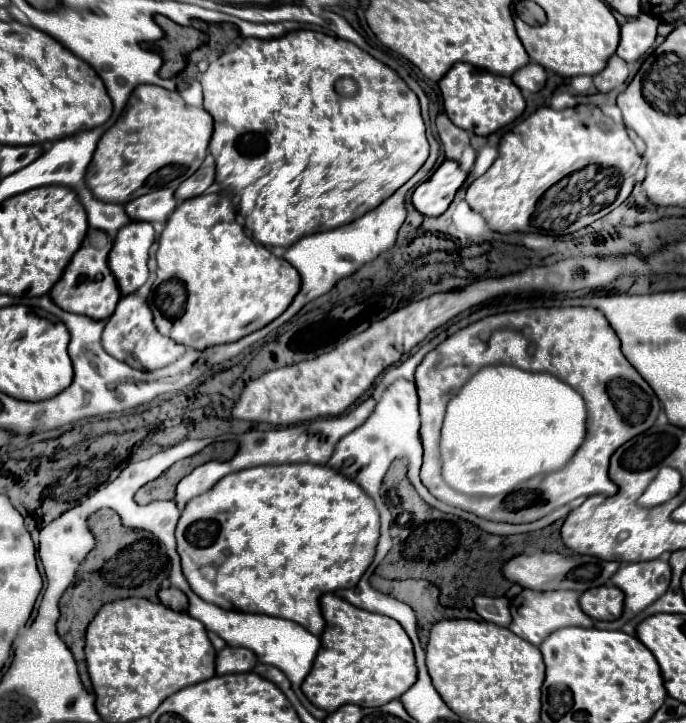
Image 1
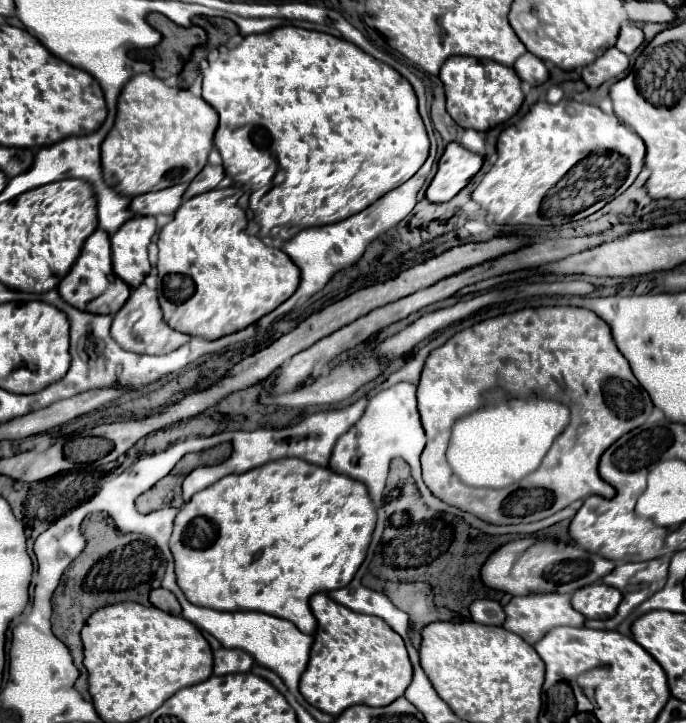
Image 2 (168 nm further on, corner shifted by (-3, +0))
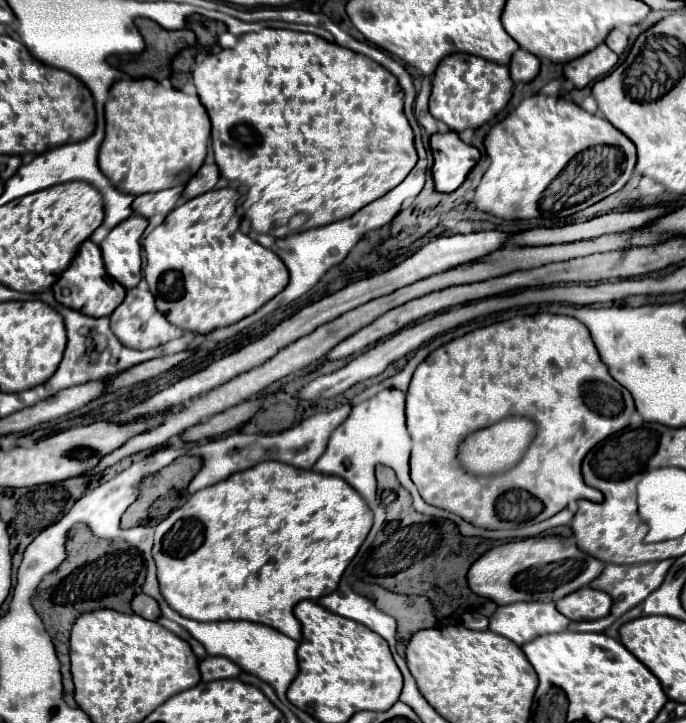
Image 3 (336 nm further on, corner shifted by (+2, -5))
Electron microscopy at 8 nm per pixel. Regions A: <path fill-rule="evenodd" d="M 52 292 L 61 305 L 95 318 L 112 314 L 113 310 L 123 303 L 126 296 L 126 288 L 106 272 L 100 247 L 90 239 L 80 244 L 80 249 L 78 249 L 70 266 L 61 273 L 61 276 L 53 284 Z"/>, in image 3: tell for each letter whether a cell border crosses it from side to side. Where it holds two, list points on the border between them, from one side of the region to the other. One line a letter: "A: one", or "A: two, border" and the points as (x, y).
A: one

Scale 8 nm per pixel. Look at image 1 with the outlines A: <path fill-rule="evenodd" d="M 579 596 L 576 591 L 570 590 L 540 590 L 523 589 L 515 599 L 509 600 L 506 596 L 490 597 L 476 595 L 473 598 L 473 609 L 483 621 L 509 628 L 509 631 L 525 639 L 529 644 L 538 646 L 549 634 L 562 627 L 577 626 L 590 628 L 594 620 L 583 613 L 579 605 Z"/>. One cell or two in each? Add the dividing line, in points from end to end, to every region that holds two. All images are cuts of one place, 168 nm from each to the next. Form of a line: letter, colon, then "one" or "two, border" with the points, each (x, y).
A: two, border (510, 600), (509, 611), (511, 620), (508, 624), (509, 627)

